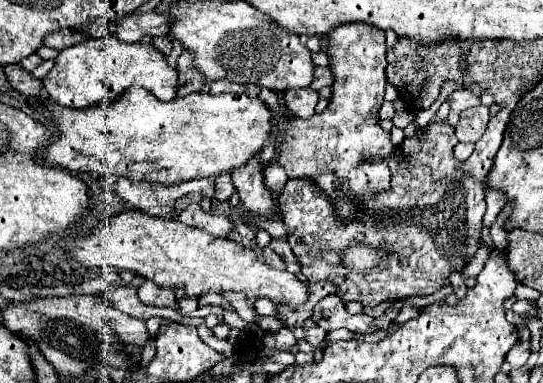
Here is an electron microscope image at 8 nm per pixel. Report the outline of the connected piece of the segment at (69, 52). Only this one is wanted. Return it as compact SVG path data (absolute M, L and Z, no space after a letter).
M113 35L87 39L61 49L53 69L43 79L43 89L49 99L73 109L83 109L101 101L115 101L131 85L143 85L159 99L173 99L177 97L177 71L167 65L163 53L151 43L123 43Z

